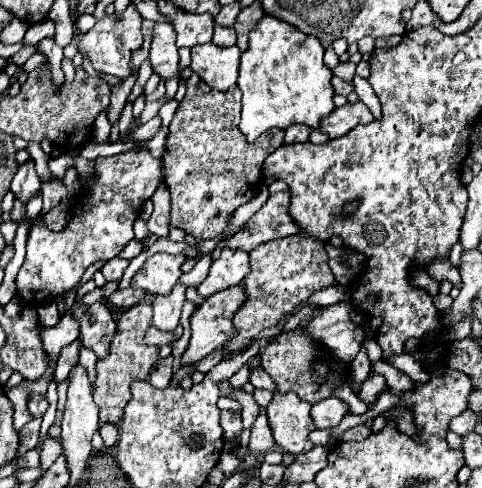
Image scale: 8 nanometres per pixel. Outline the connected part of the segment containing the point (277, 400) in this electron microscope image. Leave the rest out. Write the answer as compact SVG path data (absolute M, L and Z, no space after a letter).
M273 392L273 400L265 410L279 450L289 454L301 454L313 448L307 438L307 434L315 428L309 416L311 406L303 402L295 392Z

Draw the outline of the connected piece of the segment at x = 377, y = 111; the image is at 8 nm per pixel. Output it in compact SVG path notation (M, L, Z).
M355 75L352 83L359 100L361 100L371 110L374 119L381 119L381 104L367 79Z

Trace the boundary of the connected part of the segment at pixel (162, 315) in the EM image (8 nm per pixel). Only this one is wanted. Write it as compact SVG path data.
M179 282L169 296L155 296L153 300L153 326L165 332L173 332L179 324L181 308L185 302L185 286Z

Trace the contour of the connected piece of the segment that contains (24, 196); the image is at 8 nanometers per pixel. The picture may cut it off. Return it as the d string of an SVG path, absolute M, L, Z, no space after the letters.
M27 160L25 164L19 164L19 170L11 182L11 190L13 190L15 198L27 202L39 188L41 188L41 180L35 172L35 162Z

